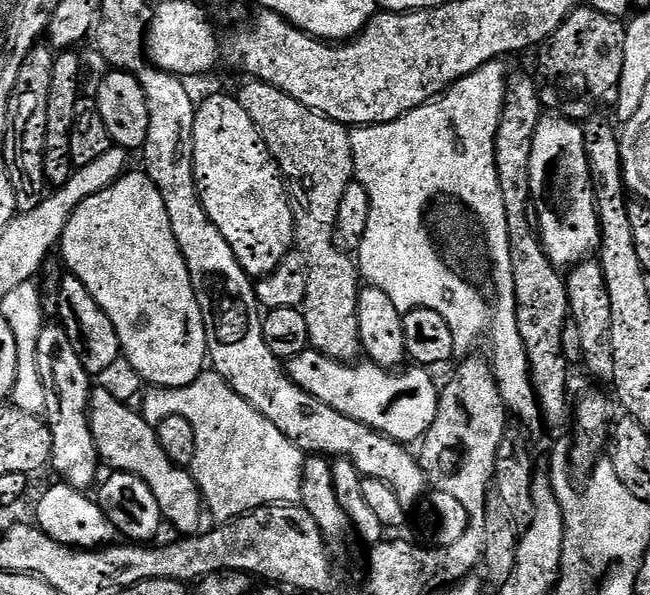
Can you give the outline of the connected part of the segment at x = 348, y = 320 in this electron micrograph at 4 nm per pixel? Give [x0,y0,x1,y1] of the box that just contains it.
[238,78,362,362]

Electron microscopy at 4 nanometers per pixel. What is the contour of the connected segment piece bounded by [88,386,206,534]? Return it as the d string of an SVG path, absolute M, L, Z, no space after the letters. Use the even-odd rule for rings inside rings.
M99 386L93 387L92 401L88 407L90 418L90 430L94 434L96 449L101 461L109 464L109 469L117 472L129 472L154 490L154 498L158 498L160 515L165 521L168 520L177 528L180 534L196 534L201 531L204 516L206 520L206 505L204 495L200 493L200 487L196 479L187 467L175 464L166 456L166 450L156 437L156 430L153 425L145 422L143 415L136 412L125 401L114 398Z

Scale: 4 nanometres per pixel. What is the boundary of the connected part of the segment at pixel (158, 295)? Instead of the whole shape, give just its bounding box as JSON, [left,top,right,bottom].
[58,171,208,388]

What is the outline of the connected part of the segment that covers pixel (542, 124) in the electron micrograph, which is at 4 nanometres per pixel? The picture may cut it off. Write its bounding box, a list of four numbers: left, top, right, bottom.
[530,114,600,270]

